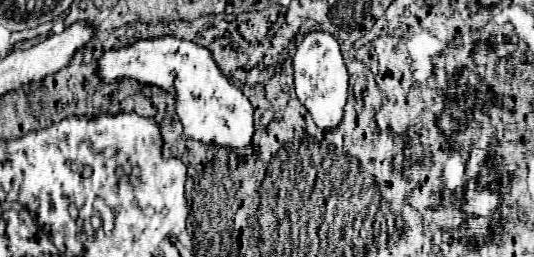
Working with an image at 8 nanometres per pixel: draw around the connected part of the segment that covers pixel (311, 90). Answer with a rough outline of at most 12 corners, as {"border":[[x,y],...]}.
{"border":[[310,32],[294,56],[296,94],[316,126],[334,130],[348,72],[328,32]]}

